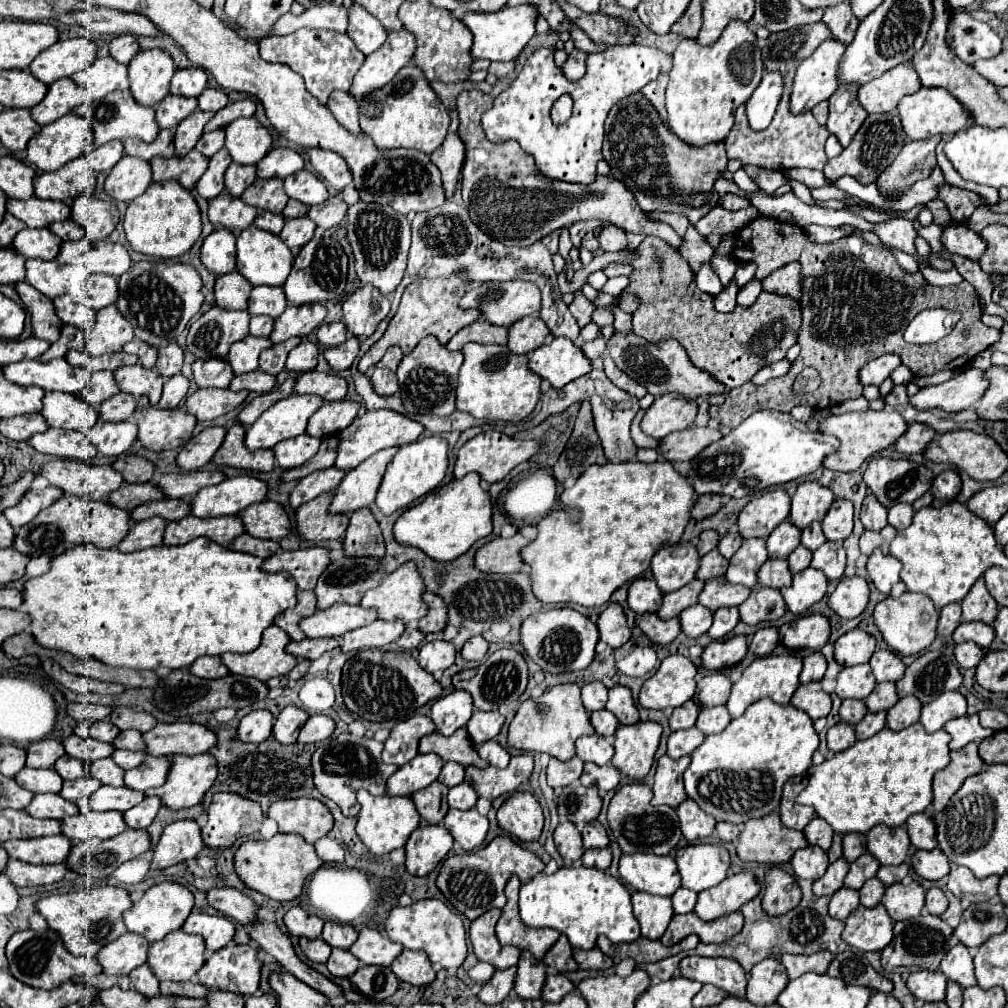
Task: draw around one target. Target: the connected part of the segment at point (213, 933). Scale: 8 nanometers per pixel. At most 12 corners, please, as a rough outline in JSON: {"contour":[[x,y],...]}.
{"contour":[[191,914],[183,924],[201,934],[209,952],[227,946],[235,934],[229,918]]}

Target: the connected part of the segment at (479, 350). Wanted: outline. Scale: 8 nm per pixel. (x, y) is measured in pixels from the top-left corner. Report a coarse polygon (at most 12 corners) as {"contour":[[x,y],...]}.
{"contour":[[467,344],[455,408],[521,422],[541,396],[527,356]]}

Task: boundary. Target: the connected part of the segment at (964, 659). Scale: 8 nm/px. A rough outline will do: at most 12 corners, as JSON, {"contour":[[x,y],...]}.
{"contour":[[975,642],[955,646],[961,668],[975,668],[985,654]]}

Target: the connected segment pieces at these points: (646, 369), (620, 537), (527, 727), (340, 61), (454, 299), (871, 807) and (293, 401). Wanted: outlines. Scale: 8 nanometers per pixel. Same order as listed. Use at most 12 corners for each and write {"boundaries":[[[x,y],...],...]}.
{"boundaries":[[[615,332],[609,356],[653,396],[721,394],[673,338]],[[669,462],[593,464],[521,550],[543,604],[603,606],[679,542]],[[577,684],[529,698],[509,724],[509,746],[575,756],[593,734]],[[299,28],[259,42],[327,104],[365,56],[347,34]],[[463,274],[409,284],[387,332],[361,358],[409,354],[425,336],[445,346],[481,316],[457,308]],[[883,728],[811,766],[797,802],[839,834],[903,826],[951,762],[945,730]],[[291,394],[245,432],[249,450],[295,438],[323,402]]]}

